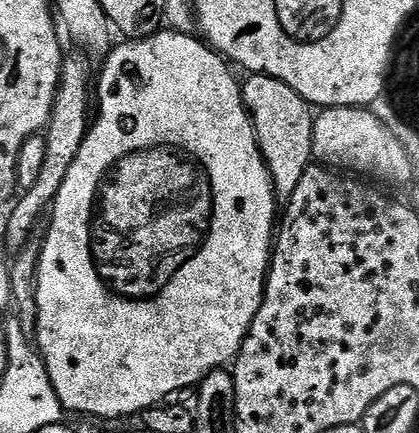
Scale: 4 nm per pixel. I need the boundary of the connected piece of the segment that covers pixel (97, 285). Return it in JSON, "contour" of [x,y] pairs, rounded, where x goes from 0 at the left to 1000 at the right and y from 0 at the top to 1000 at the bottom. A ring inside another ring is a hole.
{"contour":[[[382,72],[372,76],[368,85],[303,90],[291,99],[296,104],[277,102],[243,143],[243,150],[248,148],[246,171],[241,171],[239,178],[234,171],[232,178],[232,261],[236,252],[236,273],[232,273],[229,279],[224,273],[222,286],[210,296],[208,319],[193,330],[193,349],[184,349],[184,367],[174,367],[174,386],[165,386],[165,404],[155,404],[155,423],[146,423],[146,441],[131,453],[126,490],[119,494],[122,522],[117,524],[115,550],[107,552],[103,587],[95,594],[93,642],[86,647],[86,686],[79,693],[88,709],[81,776],[88,781],[88,804],[93,808],[98,841],[110,848],[117,875],[126,885],[126,903],[136,903],[141,926],[162,956],[200,954],[208,963],[313,963],[320,954],[322,961],[337,958],[346,947],[363,945],[368,935],[379,935],[396,917],[413,912],[413,903],[432,903],[434,898],[453,898],[473,891],[475,882],[482,880],[487,871],[496,871],[513,852],[549,845],[561,827],[568,824],[575,801],[585,792],[585,783],[599,762],[604,737],[613,727],[613,718],[628,697],[628,674],[637,670],[637,626],[647,619],[647,589],[661,545],[661,492],[656,501],[661,457],[656,450],[656,425],[647,411],[647,397],[637,383],[637,372],[628,365],[628,351],[618,337],[618,323],[609,309],[599,268],[589,263],[573,189],[568,185],[561,189],[558,173],[542,162],[542,157],[547,157],[544,143],[535,139],[525,125],[516,122],[501,104],[487,99],[473,83],[458,81],[456,76]],[[420,349],[427,351],[427,363],[461,358],[461,367],[480,367],[480,376],[501,383],[504,400],[511,402],[513,460],[504,464],[504,483],[513,483],[513,529],[504,529],[504,566],[494,566],[494,584],[456,584],[456,594],[389,594],[389,603],[379,603],[379,594],[313,594],[313,612],[303,612],[303,621],[274,621],[274,612],[265,612],[265,603],[274,603],[274,594],[246,594],[246,584],[255,584],[255,575],[265,575],[265,584],[274,584],[274,557],[265,557],[265,547],[274,547],[274,510],[236,510],[236,499],[229,494],[234,469],[241,469],[241,455],[255,455],[255,464],[274,464],[274,409],[267,402],[270,393],[284,400],[284,427],[303,427],[303,436],[313,436],[313,446],[303,446],[303,455],[322,455],[322,483],[332,483],[332,473],[351,473],[351,483],[360,483],[360,492],[370,492],[370,483],[379,483],[379,464],[370,464],[370,455],[379,455],[379,427],[389,427],[389,418],[379,418],[379,390],[408,390],[408,363],[418,363]],[[289,367],[301,367],[303,381],[313,381],[313,390],[274,390],[279,376],[289,376]],[[418,603],[437,603],[437,630],[418,630]]]}

